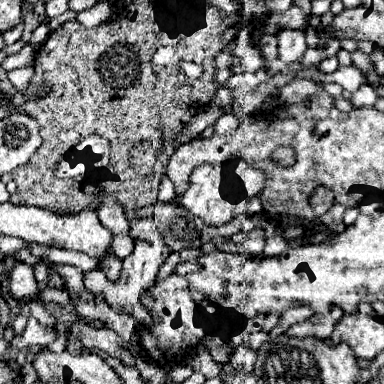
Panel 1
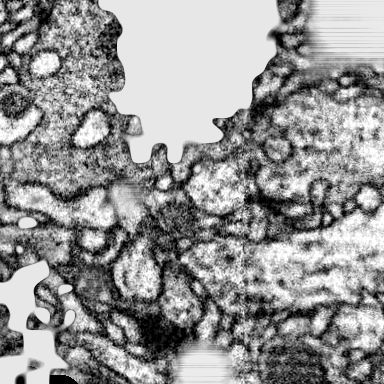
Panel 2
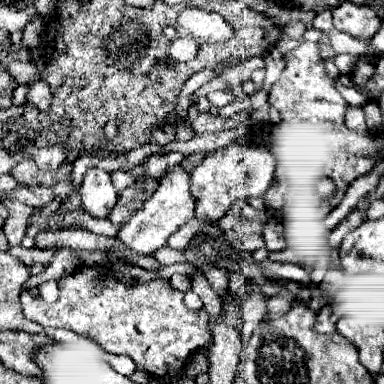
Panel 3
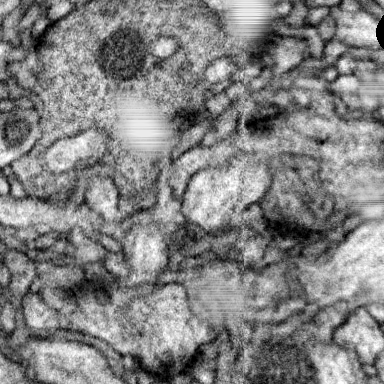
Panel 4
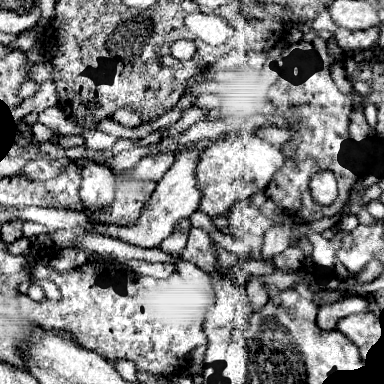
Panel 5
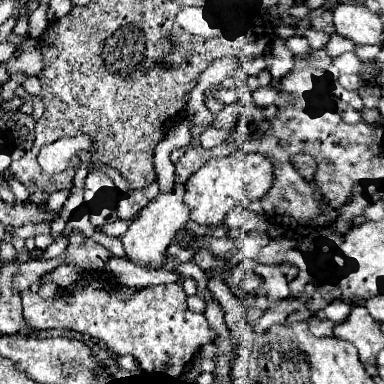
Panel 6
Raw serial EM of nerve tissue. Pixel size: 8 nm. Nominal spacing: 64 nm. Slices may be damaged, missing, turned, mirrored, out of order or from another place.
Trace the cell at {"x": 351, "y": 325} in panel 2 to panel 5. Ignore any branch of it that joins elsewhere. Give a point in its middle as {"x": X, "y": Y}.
{"x": 365, "y": 330}

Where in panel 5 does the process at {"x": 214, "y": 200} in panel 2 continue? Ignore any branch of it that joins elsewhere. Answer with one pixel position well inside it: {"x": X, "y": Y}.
{"x": 242, "y": 165}

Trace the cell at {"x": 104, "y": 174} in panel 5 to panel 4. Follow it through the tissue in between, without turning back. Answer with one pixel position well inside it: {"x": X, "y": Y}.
{"x": 103, "y": 196}

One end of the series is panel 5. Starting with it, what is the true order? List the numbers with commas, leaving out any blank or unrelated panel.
5, 3, 6, 4, 1, 2

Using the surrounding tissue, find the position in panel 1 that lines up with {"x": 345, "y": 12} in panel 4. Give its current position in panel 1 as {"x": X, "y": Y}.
{"x": 346, "y": 4}

